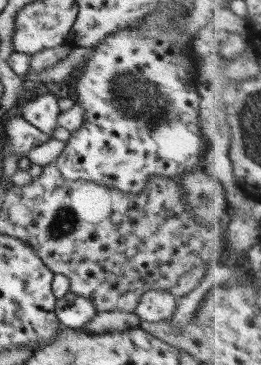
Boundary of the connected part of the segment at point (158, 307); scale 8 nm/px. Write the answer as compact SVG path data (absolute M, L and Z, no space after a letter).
M149 291L139 298L133 312L139 320L146 322L158 322L158 320L170 320L176 306L176 297L165 291Z

